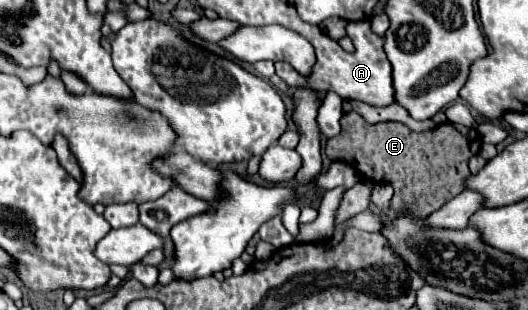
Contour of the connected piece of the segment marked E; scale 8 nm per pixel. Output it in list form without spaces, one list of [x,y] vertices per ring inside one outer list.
[[[344,114],[342,132],[326,142],[326,156],[332,162],[350,164],[366,182],[380,184],[390,182],[394,188],[392,210],[408,210],[412,218],[426,218],[426,214],[438,210],[444,202],[464,190],[464,178],[468,174],[468,158],[480,152],[482,138],[476,128],[444,122],[428,132],[412,132],[402,122],[362,122],[358,114]]]

